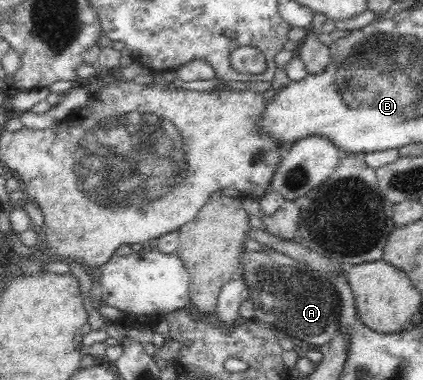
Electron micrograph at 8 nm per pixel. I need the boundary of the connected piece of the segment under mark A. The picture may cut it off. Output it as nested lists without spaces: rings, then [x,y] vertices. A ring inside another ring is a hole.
[[[245,251],[241,255],[244,282],[250,288],[249,298],[254,305],[255,321],[272,326],[284,337],[305,347],[329,343],[339,331],[341,301],[336,283],[313,271],[290,256],[272,252]]]

